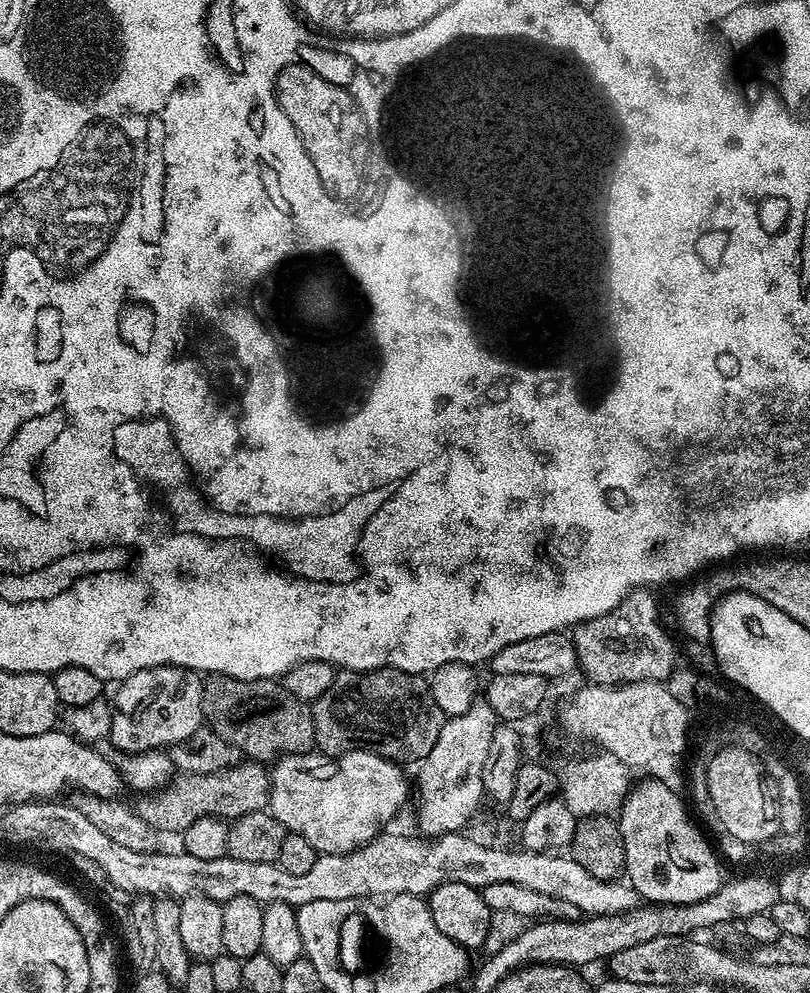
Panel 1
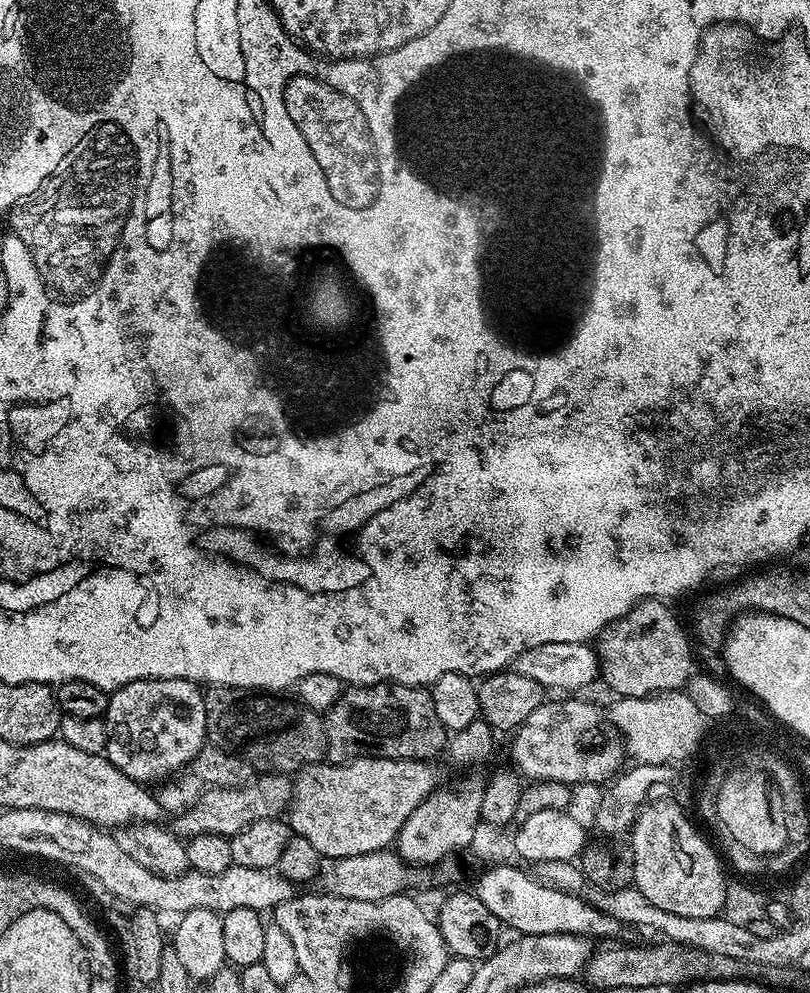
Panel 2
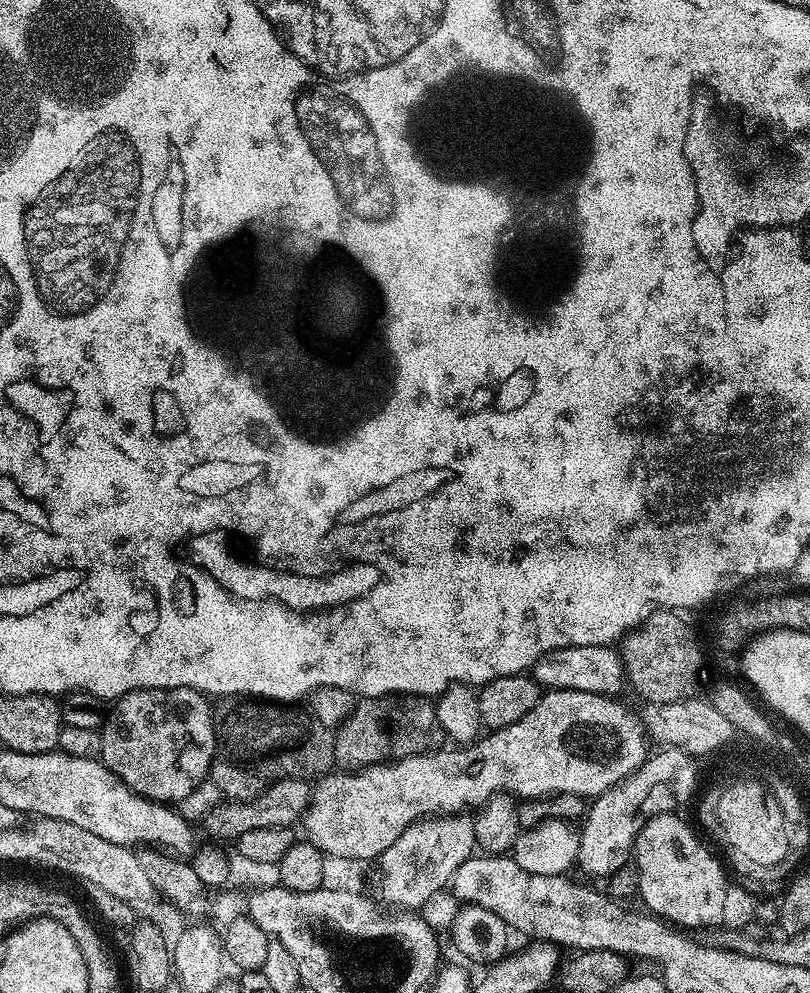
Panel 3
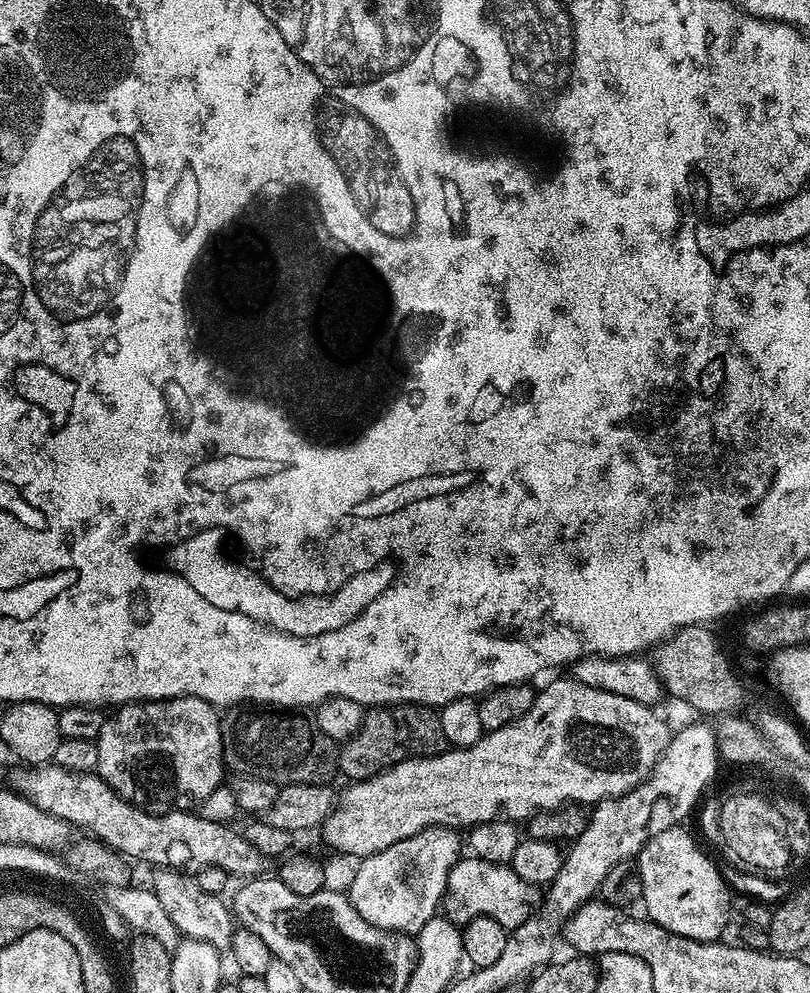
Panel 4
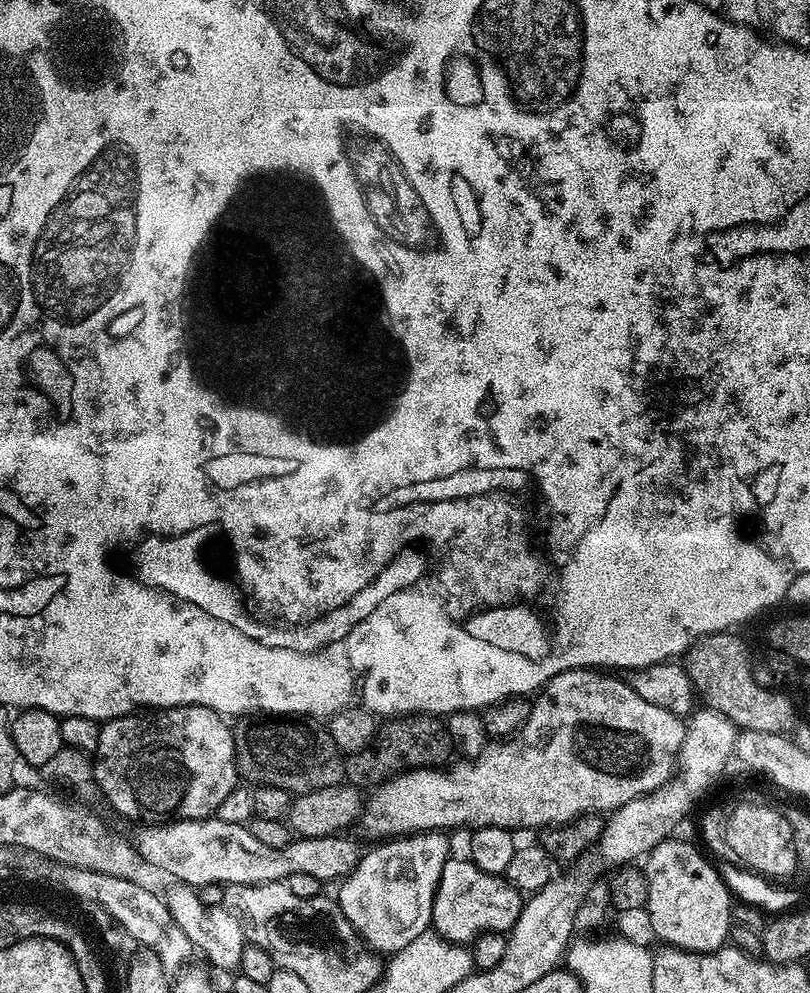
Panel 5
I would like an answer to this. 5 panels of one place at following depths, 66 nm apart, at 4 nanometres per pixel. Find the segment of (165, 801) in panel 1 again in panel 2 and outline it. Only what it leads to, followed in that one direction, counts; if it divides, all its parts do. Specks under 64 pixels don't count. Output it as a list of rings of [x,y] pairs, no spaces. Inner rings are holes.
[[[284,774],[257,775],[245,788],[208,788],[194,806],[180,816],[171,817],[170,828],[181,838],[198,834],[218,834],[231,838],[254,822],[283,817],[291,805],[293,791],[293,781]]]

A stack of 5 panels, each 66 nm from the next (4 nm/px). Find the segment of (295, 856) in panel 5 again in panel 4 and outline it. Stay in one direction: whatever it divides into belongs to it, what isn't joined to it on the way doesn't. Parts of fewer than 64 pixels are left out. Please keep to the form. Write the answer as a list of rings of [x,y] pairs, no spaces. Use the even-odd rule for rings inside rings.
[[[49,762],[43,766],[24,766],[12,776],[11,787],[21,796],[29,800],[54,818],[62,818],[66,823],[71,824],[73,829],[85,828],[89,837],[95,838],[106,848],[120,853],[129,861],[145,860],[148,864],[156,864],[157,869],[171,870],[185,874],[199,874],[206,868],[221,868],[227,872],[229,877],[244,876],[240,878],[256,878],[266,864],[266,858],[258,850],[250,846],[248,839],[239,831],[235,832],[234,827],[227,823],[208,821],[199,814],[192,812],[171,812],[165,816],[153,816],[151,812],[144,812],[140,808],[133,807],[121,799],[111,788],[95,774],[83,772],[68,772],[64,768],[57,768]]]

